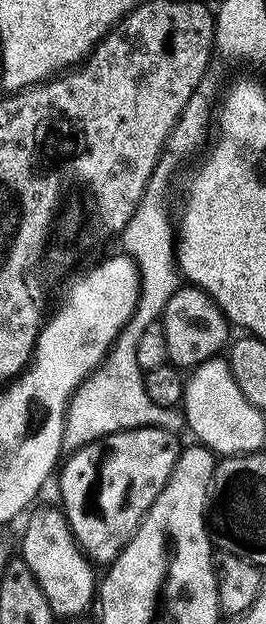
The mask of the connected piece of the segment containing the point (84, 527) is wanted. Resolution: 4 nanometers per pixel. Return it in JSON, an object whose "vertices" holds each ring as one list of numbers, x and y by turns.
{"vertices":[[142,426,136,430,108,434,106,438,98,438,96,442,72,449,66,455,57,474,59,498,63,501,59,502,75,540,92,563,98,565,101,563,101,566,110,565,111,561,123,551,127,541,137,532,153,500,161,496,161,488,165,488,179,459,181,442,175,437,172,431,163,430,159,426]]}

